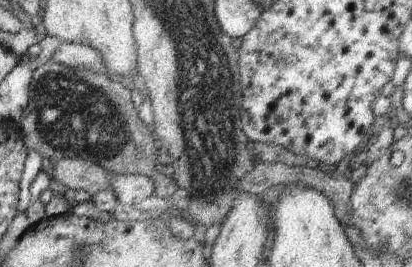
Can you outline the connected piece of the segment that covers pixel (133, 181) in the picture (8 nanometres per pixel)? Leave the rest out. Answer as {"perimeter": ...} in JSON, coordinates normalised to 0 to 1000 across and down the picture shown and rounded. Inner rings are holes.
{"perimeter":[[[269,652],[272,708],[286,753],[303,775],[342,760],[376,730],[376,685],[337,652]]]}

